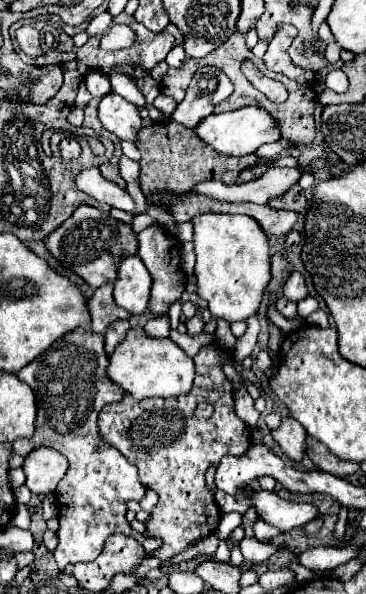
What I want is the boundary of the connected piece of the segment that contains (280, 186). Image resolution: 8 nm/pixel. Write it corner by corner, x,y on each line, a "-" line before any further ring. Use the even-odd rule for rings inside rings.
269,168
259,180
247,184
233,184
227,186
221,180
199,182
191,192
205,194
217,202
253,202
253,204
267,204
267,200
281,196
289,190
299,178
303,170
295,168

